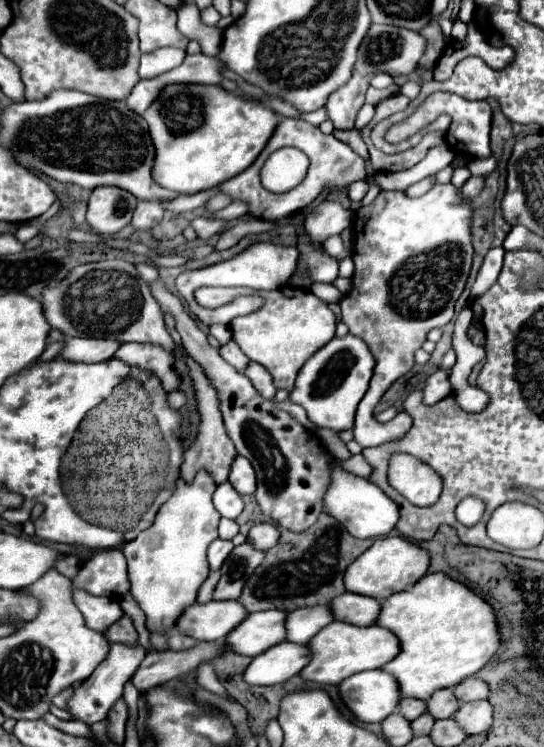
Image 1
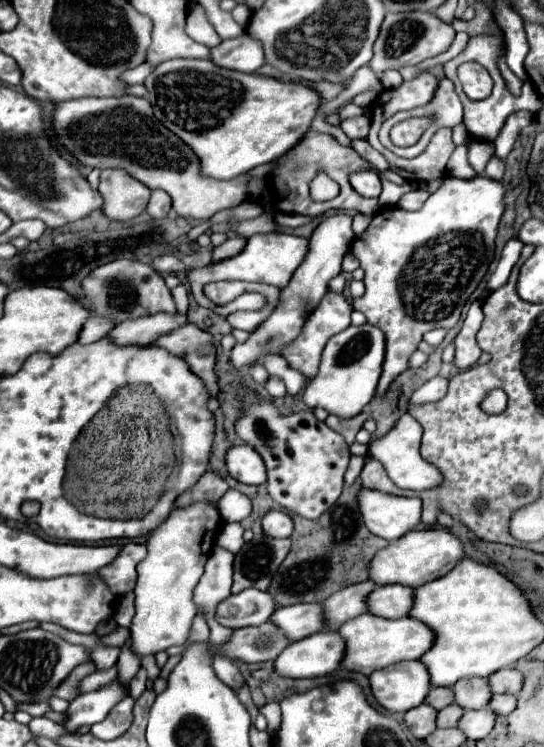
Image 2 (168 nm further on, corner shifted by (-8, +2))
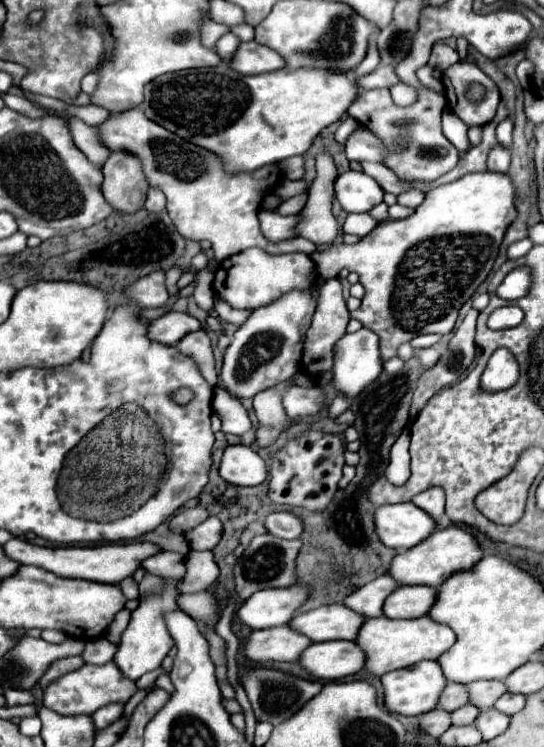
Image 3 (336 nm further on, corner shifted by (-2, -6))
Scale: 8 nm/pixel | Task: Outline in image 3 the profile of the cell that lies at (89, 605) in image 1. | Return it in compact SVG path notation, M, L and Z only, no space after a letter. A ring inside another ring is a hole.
M110 703L110 705L104 705L102 709L98 709L92 717L94 717L94 723L96 723L96 731L104 729L106 725L110 725L114 719L118 719L124 711L124 703Z

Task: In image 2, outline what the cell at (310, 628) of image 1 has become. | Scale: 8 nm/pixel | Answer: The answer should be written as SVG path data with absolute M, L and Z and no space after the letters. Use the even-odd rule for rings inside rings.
M364 581L360 585L344 587L338 593L334 593L332 597L328 597L328 601L324 603L328 629L336 631L348 619L354 619L354 617L366 613L368 611L366 601L368 601L368 595L372 593L374 587L376 587L376 583Z

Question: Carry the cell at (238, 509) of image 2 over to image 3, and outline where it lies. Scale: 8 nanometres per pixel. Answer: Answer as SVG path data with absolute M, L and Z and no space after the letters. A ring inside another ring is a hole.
M210 515L204 523L194 527L192 531L186 533L188 543L196 551L206 551L214 549L222 537L222 521L216 515Z

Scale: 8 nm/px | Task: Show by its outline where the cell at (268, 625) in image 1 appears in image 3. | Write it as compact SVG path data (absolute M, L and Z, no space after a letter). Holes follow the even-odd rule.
M322 605L308 613L298 613L288 623L290 629L306 635L310 641L332 641L332 639L348 639L354 641L358 635L364 617L346 609L344 605Z

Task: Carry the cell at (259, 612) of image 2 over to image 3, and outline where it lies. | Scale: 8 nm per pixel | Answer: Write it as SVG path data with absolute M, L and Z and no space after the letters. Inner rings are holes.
M300 587L262 589L248 597L236 611L234 621L250 629L268 629L286 625L294 617L296 609L304 603L306 591Z

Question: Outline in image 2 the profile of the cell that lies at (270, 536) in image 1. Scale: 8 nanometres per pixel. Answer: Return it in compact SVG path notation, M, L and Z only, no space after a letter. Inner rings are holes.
M268 511L262 517L262 529L270 537L290 537L294 531L294 521L284 511Z

